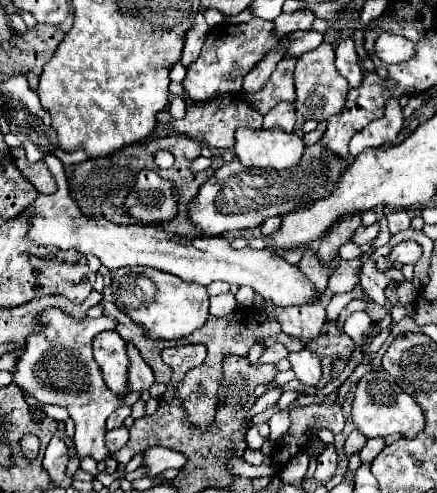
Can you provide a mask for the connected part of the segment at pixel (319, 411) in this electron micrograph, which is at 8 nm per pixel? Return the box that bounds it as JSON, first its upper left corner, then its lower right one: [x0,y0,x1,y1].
[270,392,344,466]

